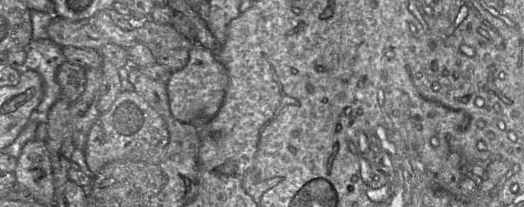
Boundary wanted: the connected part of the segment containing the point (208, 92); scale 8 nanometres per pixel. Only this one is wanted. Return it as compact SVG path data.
M196 39L186 66L172 73L166 82L172 115L184 123L204 123L213 118L223 104L228 86L228 72L216 53L204 48Z

